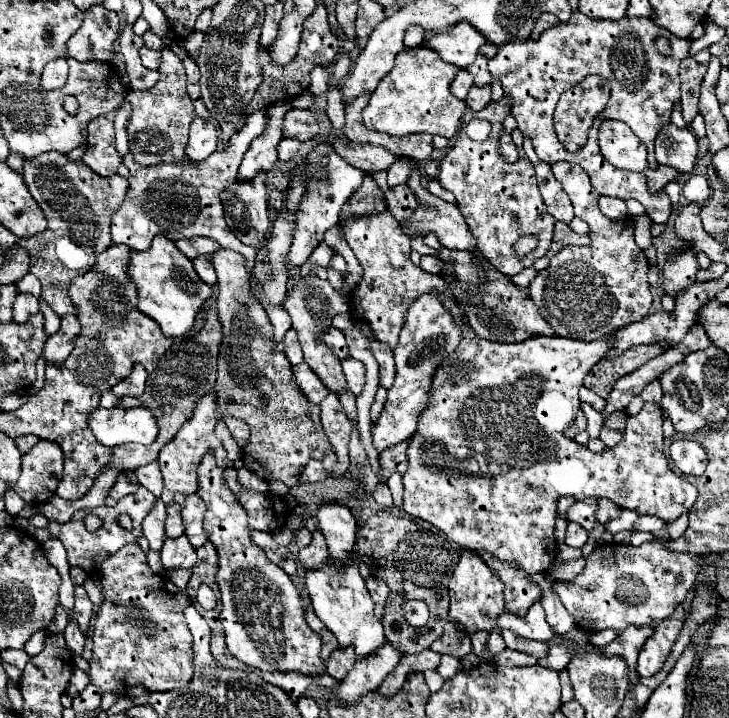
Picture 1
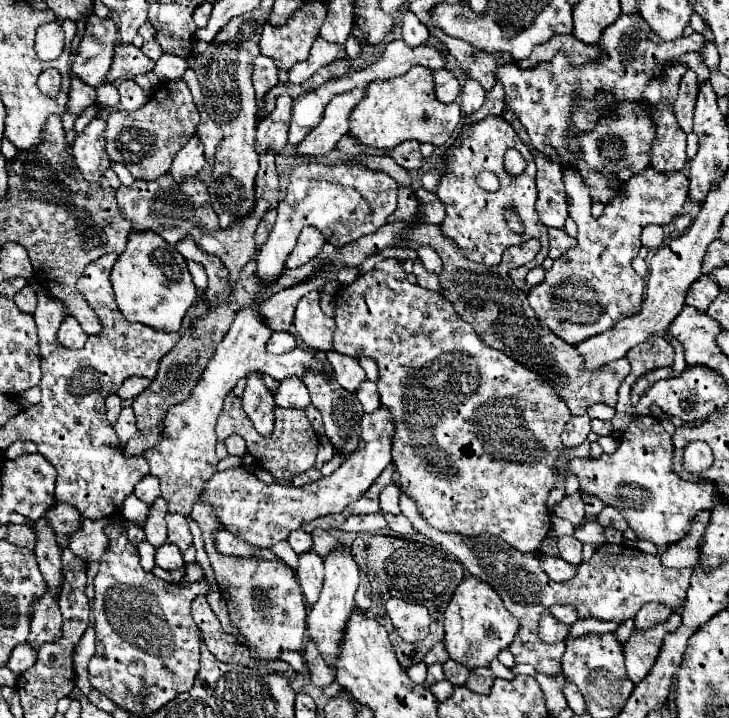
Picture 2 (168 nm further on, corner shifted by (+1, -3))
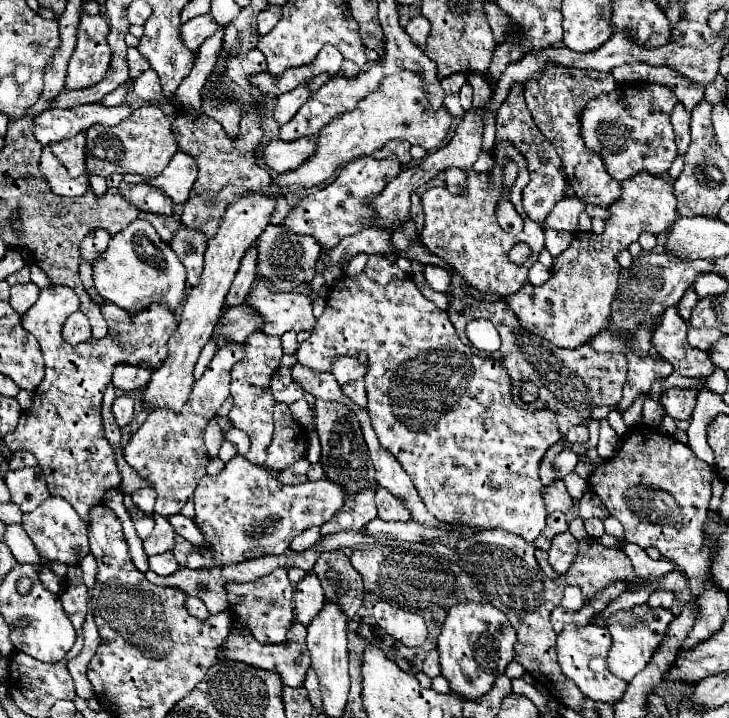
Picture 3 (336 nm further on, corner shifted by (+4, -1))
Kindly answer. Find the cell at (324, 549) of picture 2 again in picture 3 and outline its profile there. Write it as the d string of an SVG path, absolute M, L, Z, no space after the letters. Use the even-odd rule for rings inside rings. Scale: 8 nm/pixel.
M325 551L319 555L313 571L321 579L325 595L337 599L347 619L353 619L355 611L363 605L363 579L357 575L349 557L343 551Z

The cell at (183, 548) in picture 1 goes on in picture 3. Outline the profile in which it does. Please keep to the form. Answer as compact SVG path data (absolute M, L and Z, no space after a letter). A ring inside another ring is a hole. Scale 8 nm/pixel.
M165 551L161 555L149 557L149 569L155 571L157 575L171 575L171 573L175 573L179 569L179 565L177 565L173 553Z

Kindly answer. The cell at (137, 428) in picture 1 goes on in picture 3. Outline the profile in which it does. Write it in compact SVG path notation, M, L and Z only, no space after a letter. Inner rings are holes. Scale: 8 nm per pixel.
M119 395L113 403L113 415L115 415L115 421L119 427L125 427L133 415L135 415L135 409L133 409L133 399L127 397L127 395Z

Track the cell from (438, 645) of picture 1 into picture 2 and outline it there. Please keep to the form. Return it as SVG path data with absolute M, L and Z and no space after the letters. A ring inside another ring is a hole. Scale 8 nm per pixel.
M438 643L438 645L424 657L424 663L426 663L426 665L432 665L432 663L446 663L446 661L448 661L448 653L446 653L444 643Z

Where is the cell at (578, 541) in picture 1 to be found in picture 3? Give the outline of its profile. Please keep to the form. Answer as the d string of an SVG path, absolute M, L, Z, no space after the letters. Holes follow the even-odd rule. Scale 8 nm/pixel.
M569 531L555 535L551 549L549 549L549 563L553 565L553 569L559 575L565 573L571 567L571 563L575 561L577 547L579 547L579 541Z

